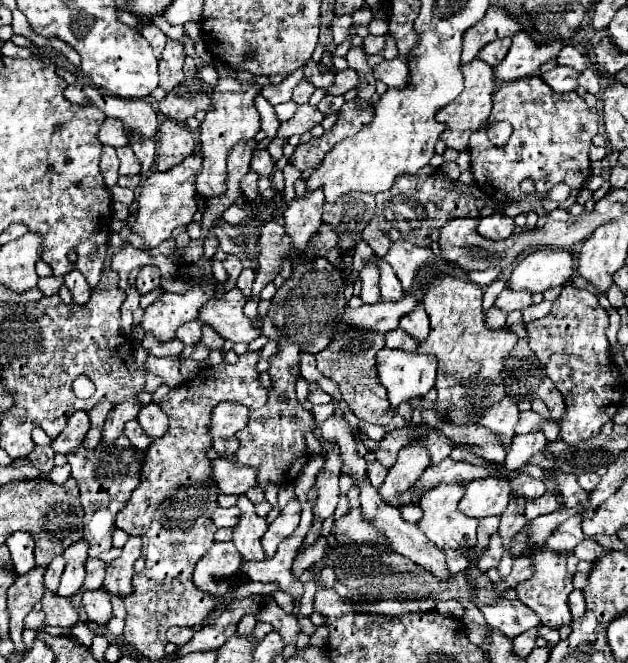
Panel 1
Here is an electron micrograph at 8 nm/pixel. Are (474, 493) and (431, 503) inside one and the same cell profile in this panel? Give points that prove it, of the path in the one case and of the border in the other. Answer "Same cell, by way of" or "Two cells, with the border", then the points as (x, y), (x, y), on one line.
Two cells, with the border (459, 484), (464, 489), (463, 498), (459, 501), (459, 504)

